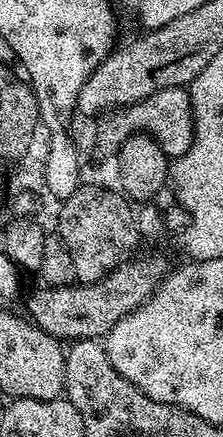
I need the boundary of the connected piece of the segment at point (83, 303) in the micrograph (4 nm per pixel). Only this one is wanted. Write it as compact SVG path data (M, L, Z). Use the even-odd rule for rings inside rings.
M147 252L144 256L132 255L122 260L104 280L95 284L66 284L64 288L39 289L27 300L26 315L45 334L56 336L61 342L94 340L106 337L107 331L125 314L137 310L154 294L169 271L167 260L159 252Z

